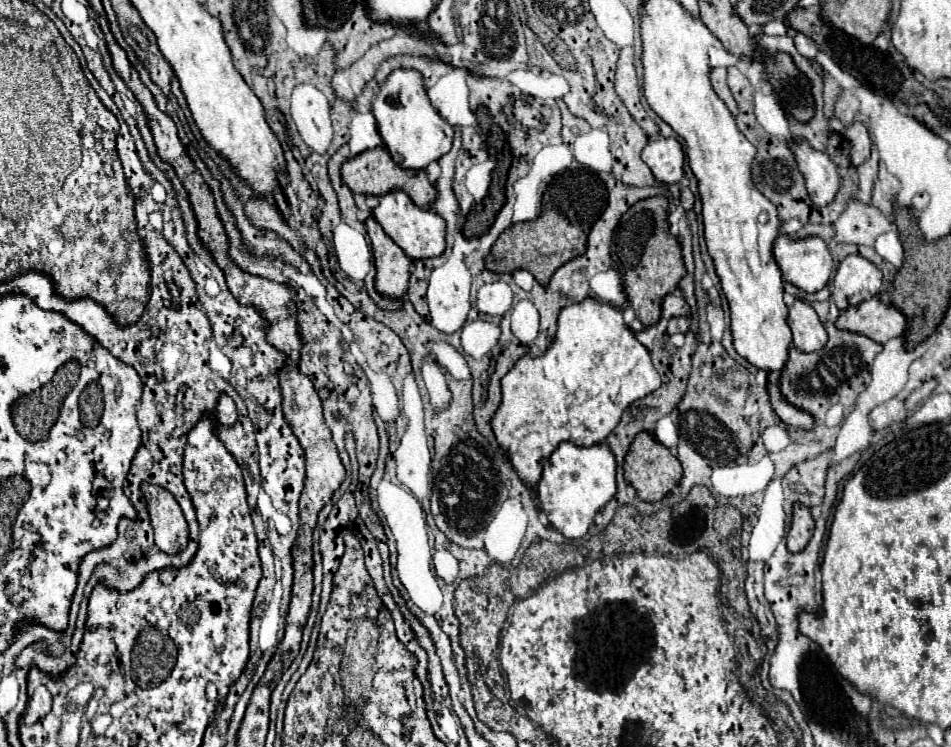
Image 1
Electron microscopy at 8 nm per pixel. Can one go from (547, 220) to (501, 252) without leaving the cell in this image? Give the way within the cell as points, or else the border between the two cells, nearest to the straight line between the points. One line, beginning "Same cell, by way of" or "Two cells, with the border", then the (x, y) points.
Same cell, by way of (523, 233)

